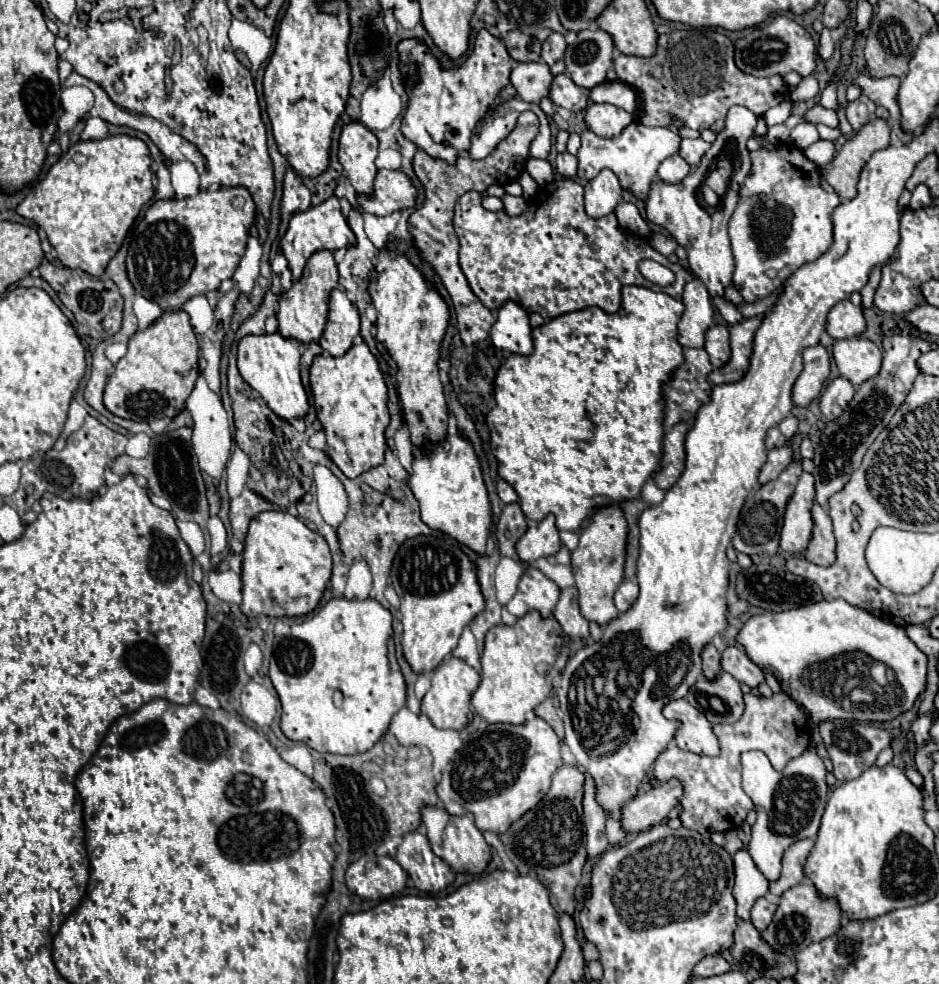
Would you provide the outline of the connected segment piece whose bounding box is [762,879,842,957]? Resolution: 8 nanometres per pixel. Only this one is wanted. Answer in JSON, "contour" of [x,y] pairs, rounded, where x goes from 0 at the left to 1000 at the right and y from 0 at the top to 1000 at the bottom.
{"contour":[[[856,893],[854,897],[839,903],[831,912],[829,924],[824,928],[824,936],[812,948],[812,952],[820,958],[822,964],[826,964],[839,973],[846,973],[850,966],[854,966],[863,958],[869,958],[873,954],[884,952],[886,948],[890,948],[895,944],[895,934],[897,934],[897,926],[895,926],[892,916],[886,912],[875,912],[869,905],[867,897],[863,893]]]}

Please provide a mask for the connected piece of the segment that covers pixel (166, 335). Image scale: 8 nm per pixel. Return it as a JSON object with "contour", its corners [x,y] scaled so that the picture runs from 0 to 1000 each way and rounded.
{"contour":[[[177,316],[170,324],[166,324],[153,336],[145,336],[136,347],[136,359],[124,369],[121,379],[117,381],[111,397],[111,412],[126,424],[141,428],[162,430],[168,424],[185,424],[198,412],[200,401],[211,385],[211,347],[202,330],[202,322],[198,316]]]}

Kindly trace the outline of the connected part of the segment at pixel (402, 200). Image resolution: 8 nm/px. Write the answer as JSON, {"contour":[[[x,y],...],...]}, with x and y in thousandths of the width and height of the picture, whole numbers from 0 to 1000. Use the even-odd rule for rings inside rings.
{"contour":[[[405,172],[398,184],[398,200],[396,202],[383,202],[381,208],[400,218],[417,218],[420,214],[430,214],[443,208],[445,192],[441,190],[439,182],[430,178],[428,174],[413,174]]]}

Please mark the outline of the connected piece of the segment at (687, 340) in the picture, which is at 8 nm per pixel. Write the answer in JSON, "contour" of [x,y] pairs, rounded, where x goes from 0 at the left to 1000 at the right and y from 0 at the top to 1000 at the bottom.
{"contour":[[[735,284],[728,290],[726,308],[731,316],[722,328],[722,349],[726,353],[750,353],[750,338],[760,330],[760,312],[745,284]]]}

